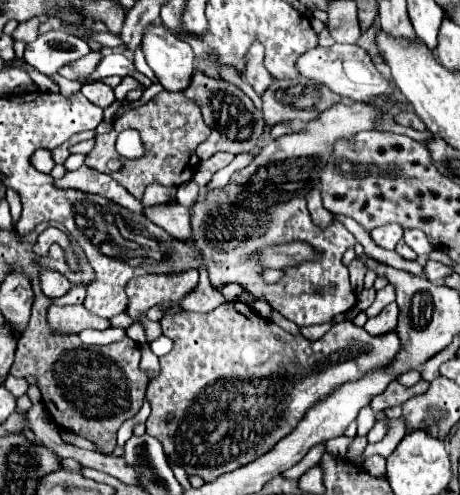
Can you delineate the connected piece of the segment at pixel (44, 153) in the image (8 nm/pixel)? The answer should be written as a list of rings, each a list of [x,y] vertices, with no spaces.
[[[36,150],[30,158],[30,164],[36,168],[36,170],[42,170],[42,172],[50,172],[54,168],[54,160],[52,160],[52,154],[50,150]]]

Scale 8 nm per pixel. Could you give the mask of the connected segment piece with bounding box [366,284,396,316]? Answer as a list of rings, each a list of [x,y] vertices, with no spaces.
[[[388,284],[382,290],[377,291],[376,300],[372,302],[372,306],[366,310],[368,316],[376,316],[380,310],[383,310],[386,307],[386,304],[395,301],[395,290],[393,285]]]

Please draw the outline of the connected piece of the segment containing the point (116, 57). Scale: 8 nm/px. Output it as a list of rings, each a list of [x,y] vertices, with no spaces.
[[[114,52],[114,54],[108,54],[100,60],[98,68],[90,74],[90,76],[82,76],[78,82],[80,84],[90,84],[90,82],[100,82],[108,76],[126,76],[128,72],[134,70],[134,62],[128,60],[124,54],[120,52]]]

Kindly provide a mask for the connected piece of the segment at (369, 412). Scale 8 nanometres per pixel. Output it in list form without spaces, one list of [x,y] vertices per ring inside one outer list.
[[[370,406],[362,408],[362,412],[358,414],[356,422],[358,422],[358,430],[356,430],[356,436],[366,436],[366,434],[368,434],[368,430],[370,430],[370,428],[374,426],[374,422],[376,422],[374,410],[372,410]]]

